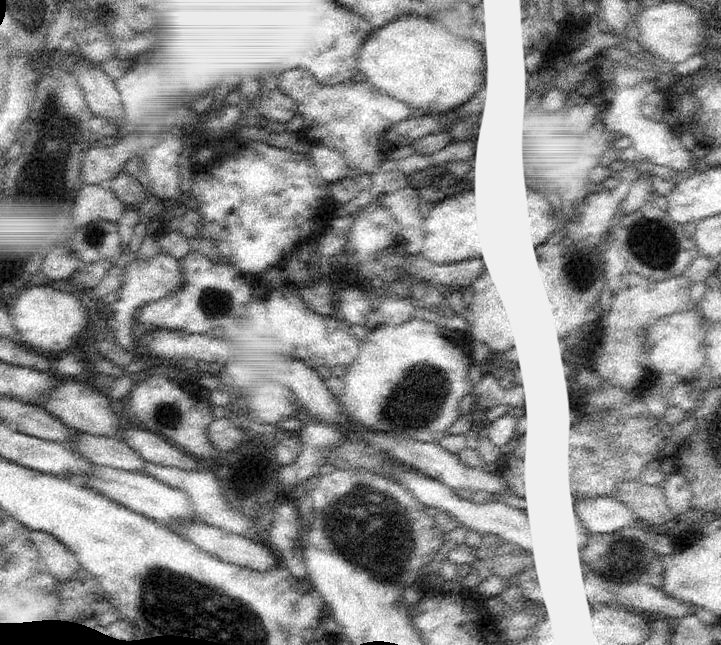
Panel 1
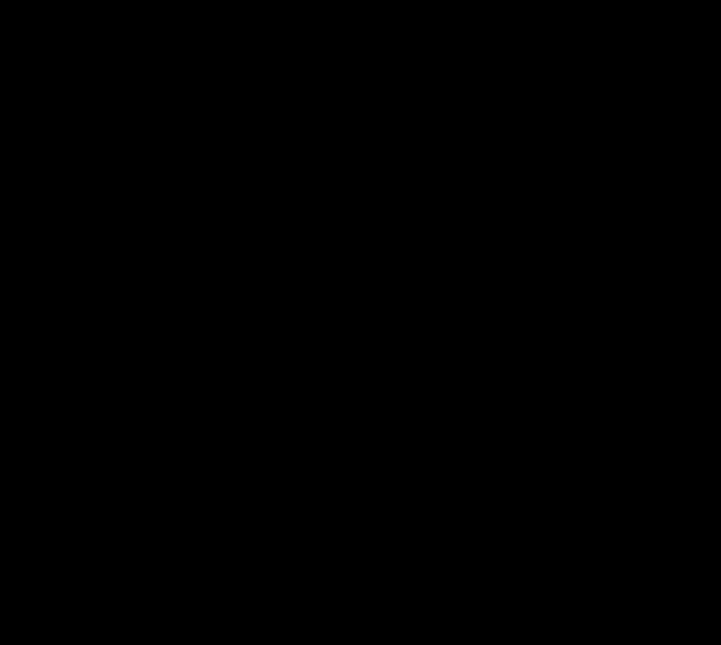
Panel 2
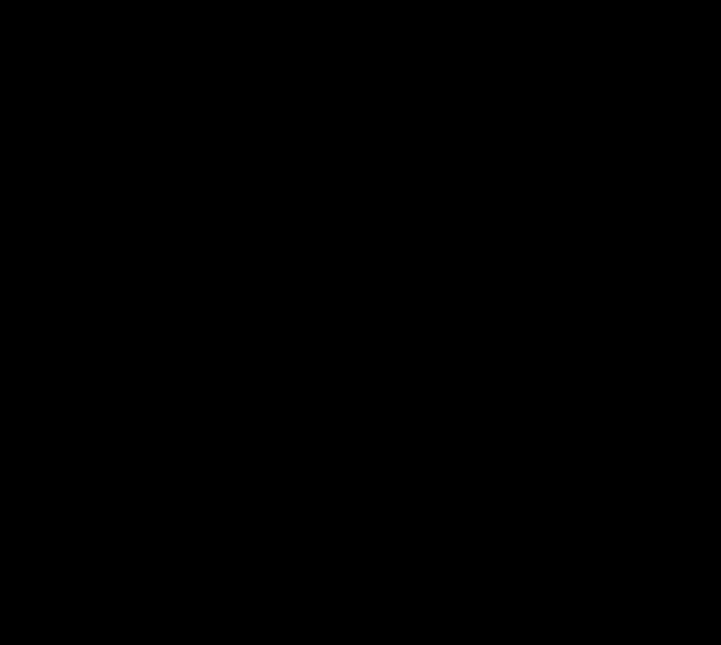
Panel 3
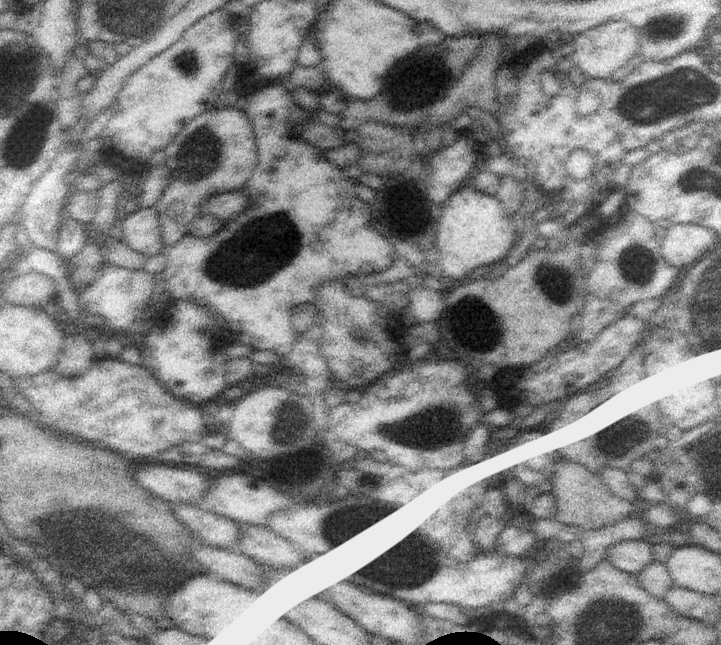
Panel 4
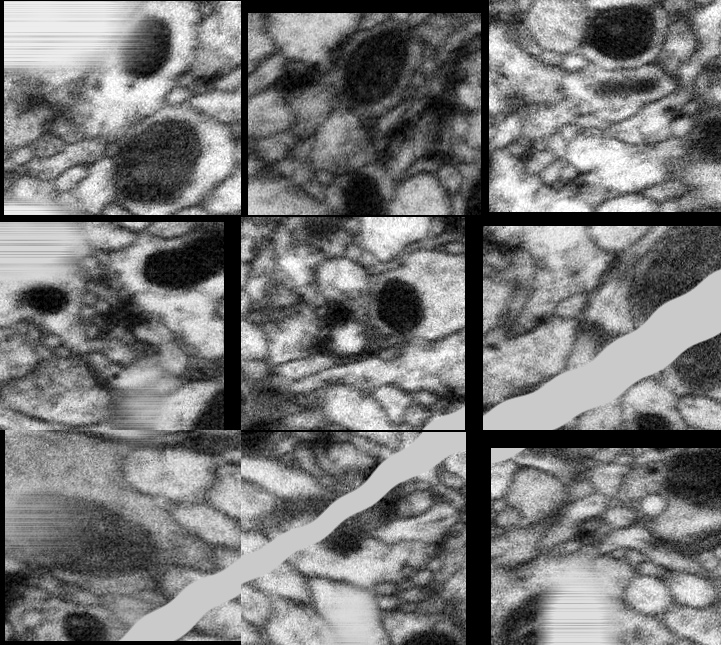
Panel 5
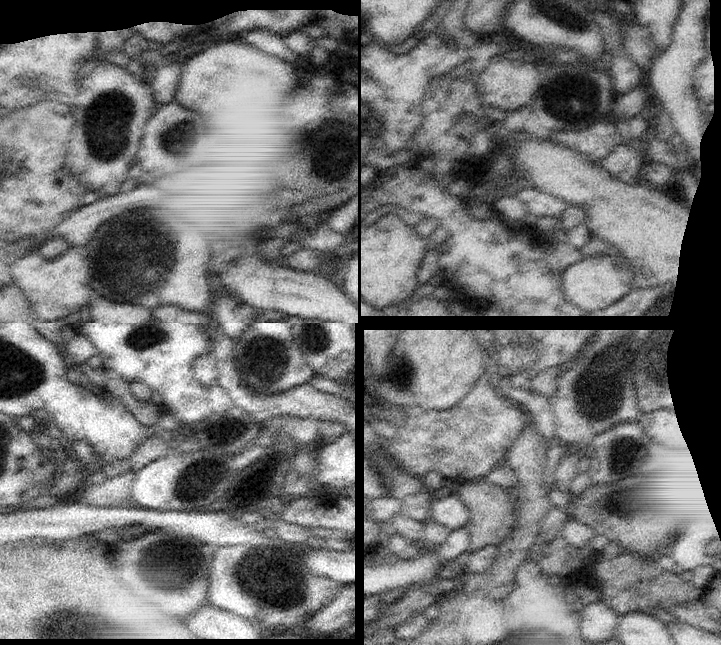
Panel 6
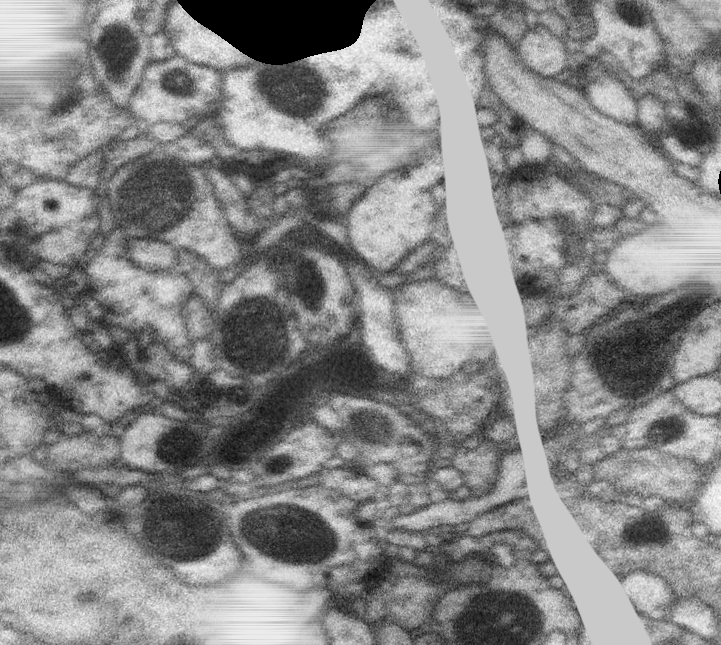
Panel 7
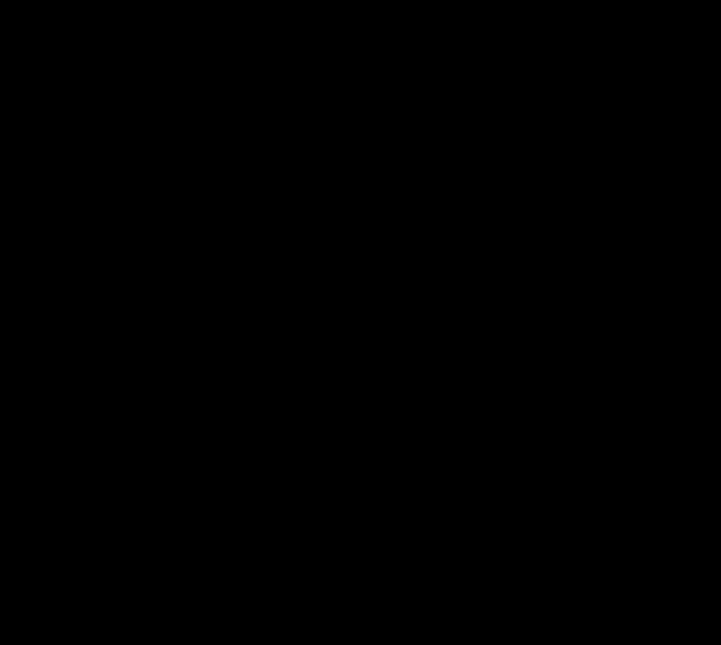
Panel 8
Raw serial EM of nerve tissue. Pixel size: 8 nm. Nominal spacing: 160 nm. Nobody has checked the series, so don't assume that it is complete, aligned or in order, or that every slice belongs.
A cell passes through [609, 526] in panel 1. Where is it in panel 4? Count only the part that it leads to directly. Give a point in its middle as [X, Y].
[698, 569]

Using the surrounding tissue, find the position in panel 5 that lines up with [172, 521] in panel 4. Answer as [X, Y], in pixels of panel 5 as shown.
[137, 491]

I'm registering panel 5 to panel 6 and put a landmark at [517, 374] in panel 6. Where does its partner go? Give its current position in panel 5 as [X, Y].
[521, 314]

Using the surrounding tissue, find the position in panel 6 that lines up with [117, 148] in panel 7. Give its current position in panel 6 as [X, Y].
[100, 213]

